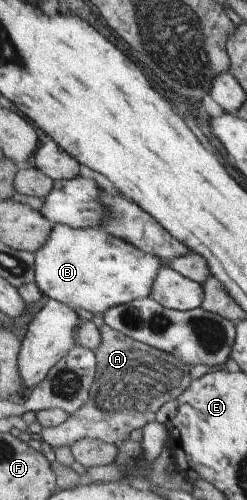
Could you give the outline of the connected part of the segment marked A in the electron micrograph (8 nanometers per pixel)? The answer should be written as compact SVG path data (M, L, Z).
M106 324L100 330L103 343L93 349L98 375L89 388L88 403L71 414L63 425L45 429L44 441L52 449L71 448L81 439L101 439L118 445L135 429L155 422L157 411L168 401L178 401L193 383L189 367L175 355L134 340Z

